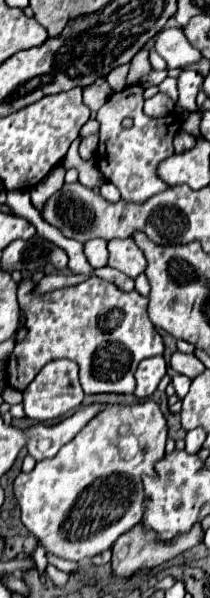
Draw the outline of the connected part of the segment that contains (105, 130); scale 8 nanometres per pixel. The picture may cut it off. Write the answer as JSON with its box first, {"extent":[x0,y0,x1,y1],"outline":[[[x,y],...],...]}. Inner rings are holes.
{"extent":[96,84,174,204],"outline":[[[138,84],[126,86],[124,90],[114,92],[108,98],[108,102],[98,110],[98,116],[96,116],[96,120],[100,122],[100,146],[96,152],[96,164],[98,164],[100,172],[104,174],[104,178],[120,190],[122,200],[134,202],[134,204],[144,204],[144,200],[148,200],[154,194],[164,192],[164,188],[168,188],[168,184],[164,184],[160,180],[160,176],[156,176],[156,168],[162,160],[166,160],[174,154],[174,146],[172,146],[174,136],[170,134],[174,116],[168,114],[162,118],[152,118],[152,116],[144,114],[144,96],[142,94],[144,94],[142,86],[138,86]],[[124,118],[132,118],[134,126],[128,130],[122,130],[120,124]]]}

